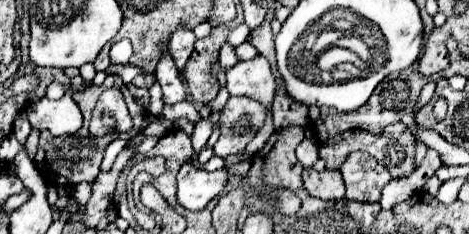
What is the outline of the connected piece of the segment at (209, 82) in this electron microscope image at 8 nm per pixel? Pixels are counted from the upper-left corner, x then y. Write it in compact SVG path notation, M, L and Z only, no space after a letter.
M221 24L213 28L211 36L195 42L195 50L183 70L183 76L187 80L193 100L199 104L207 104L217 96L219 82L209 74L209 70L211 70L211 64L217 60L219 48L225 44L231 30L233 30L233 24Z

